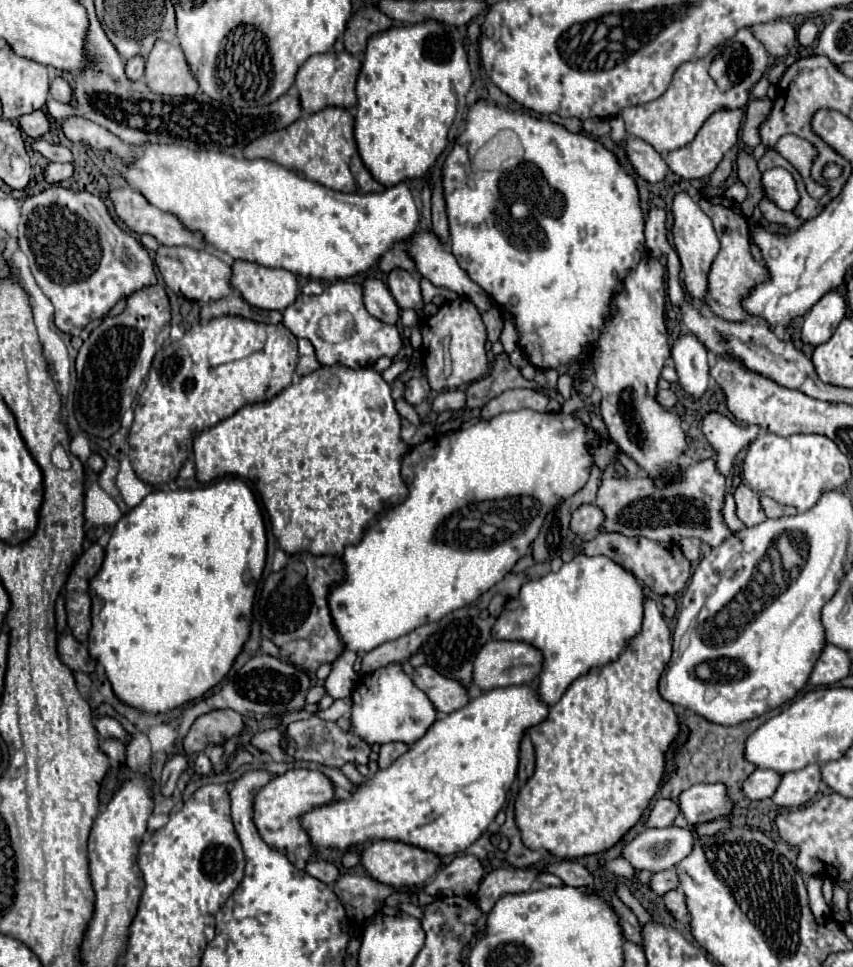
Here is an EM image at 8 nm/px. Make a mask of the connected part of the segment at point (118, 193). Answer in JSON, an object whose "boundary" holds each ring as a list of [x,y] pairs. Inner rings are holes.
{"boundary":[[[130,186],[126,188],[108,188],[108,196],[112,200],[112,206],[118,214],[118,218],[136,234],[150,234],[158,240],[158,244],[164,246],[192,246],[192,248],[204,248],[204,240],[200,238],[200,234],[192,234],[188,230],[184,230],[184,226],[180,226],[180,222],[176,222],[176,218],[172,218],[172,214],[164,214],[162,210],[156,210],[154,206],[148,206],[148,202],[144,202],[144,196],[138,190],[132,190]]]}

